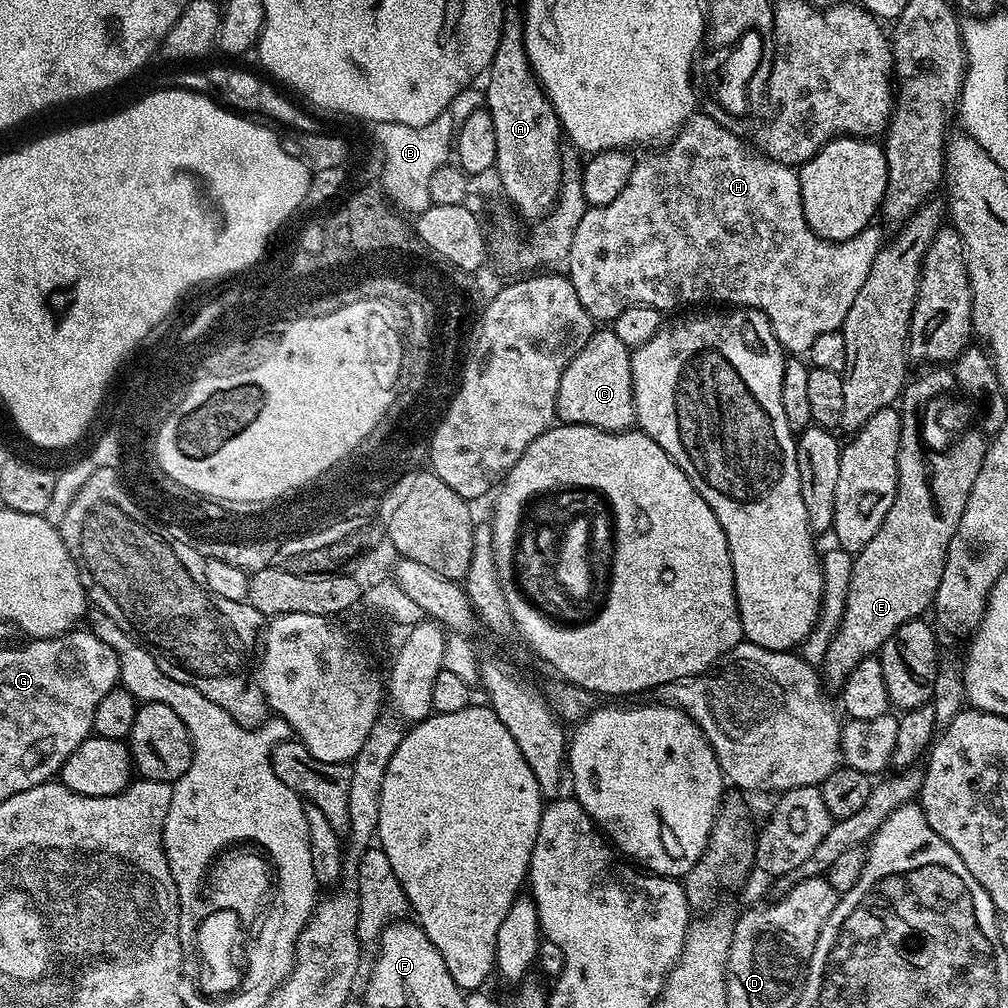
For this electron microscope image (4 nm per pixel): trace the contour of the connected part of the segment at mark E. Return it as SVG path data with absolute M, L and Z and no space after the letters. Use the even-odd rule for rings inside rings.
M898 454L898 482L894 502L882 522L878 526L878 534L866 542L866 546L855 553L850 574L850 590L846 594L846 610L842 614L842 622L836 631L836 637L824 655L822 676L829 689L843 689L844 679L858 666L858 662L875 657L880 647L902 626L911 620L921 619L924 611L933 607L938 582L942 582L942 570L948 553L948 528L938 522L936 512L932 512L932 500L928 500L928 488L924 488L924 464L906 462L906 454Z

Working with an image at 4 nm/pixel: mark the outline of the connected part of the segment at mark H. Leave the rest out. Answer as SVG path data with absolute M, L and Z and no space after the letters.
M703 110L693 114L664 146L661 152L656 152L645 160L637 159L632 166L630 182L626 182L622 194L618 194L618 198L614 198L614 202L606 206L589 207L582 214L582 222L578 222L578 230L574 230L574 242L570 242L570 250L566 257L566 275L578 294L578 302L586 306L593 321L616 320L618 314L622 314L622 310L630 310L630 306L635 304L667 310L680 308L683 304L700 304L703 300L717 300L720 306L756 308L762 314L766 314L778 342L788 354L806 354L821 334L841 331L846 322L846 314L850 314L850 306L854 306L854 297L858 290L862 290L862 282L866 282L866 274L870 274L870 266L874 266L874 258L880 253L882 239L880 240L880 232L876 226L863 228L858 235L849 240L824 240L818 234L814 234L814 230L810 230L806 222L806 214L802 208L799 171L755 151L748 152L747 146L730 129L723 128L714 117L707 116Z

